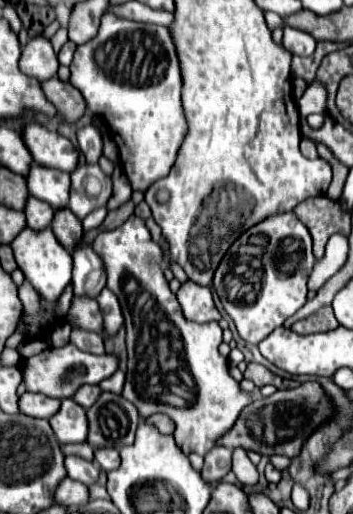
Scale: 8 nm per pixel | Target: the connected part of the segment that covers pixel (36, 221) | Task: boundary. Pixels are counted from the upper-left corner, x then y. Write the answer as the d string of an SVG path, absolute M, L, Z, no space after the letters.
M29 197L25 205L25 215L27 215L27 225L31 229L45 229L51 225L53 219L53 207L45 205L45 201L37 201L37 197Z

